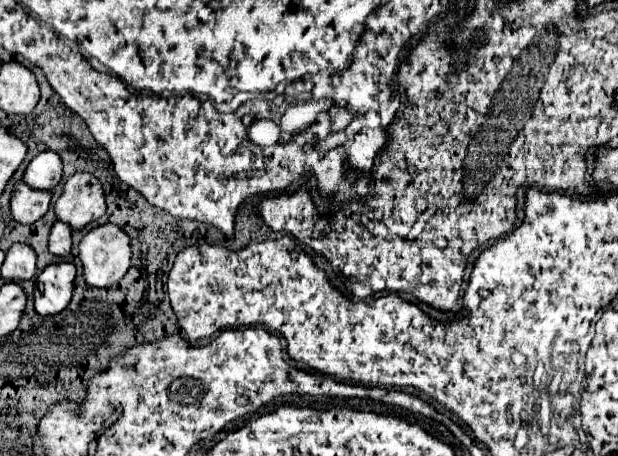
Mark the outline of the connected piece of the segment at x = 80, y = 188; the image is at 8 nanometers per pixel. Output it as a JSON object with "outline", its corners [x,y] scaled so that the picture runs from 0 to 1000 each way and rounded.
{"outline":[[[121,377],[89,447],[92,478],[118,504],[134,504],[173,461],[163,399],[144,377]]]}

